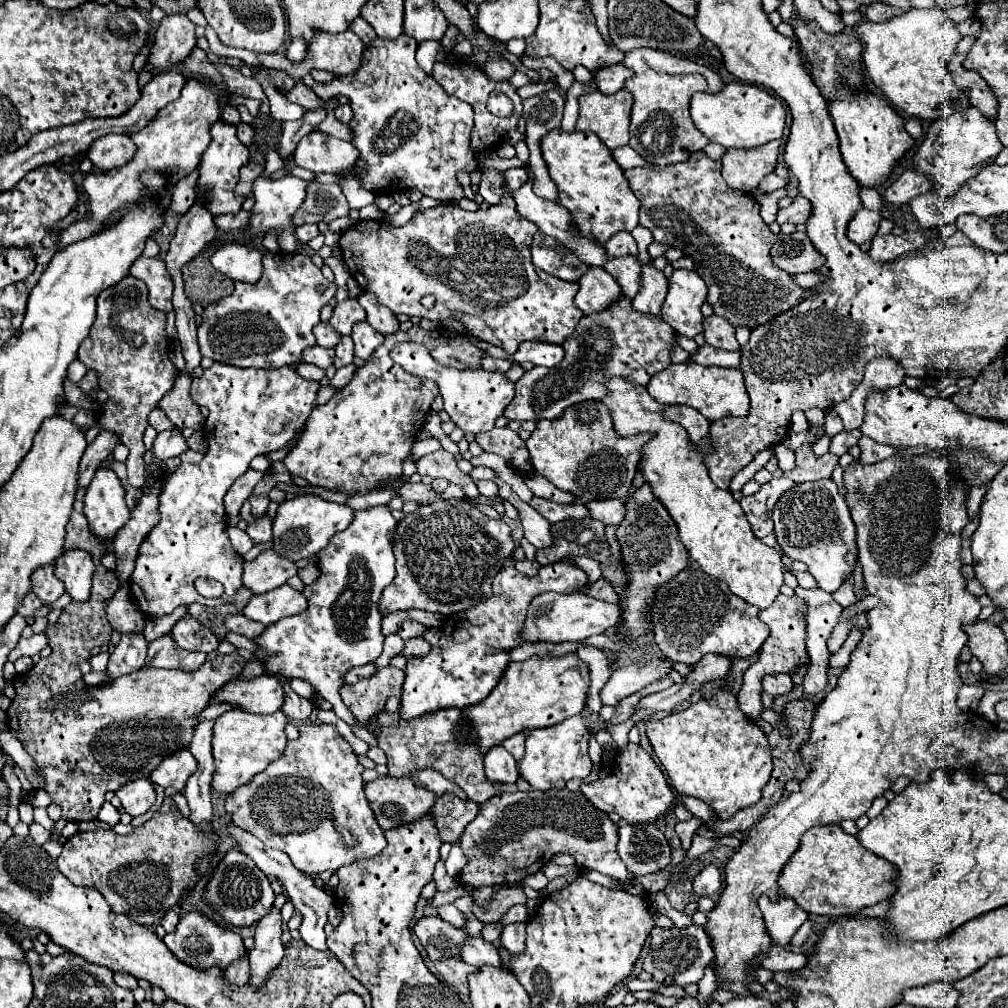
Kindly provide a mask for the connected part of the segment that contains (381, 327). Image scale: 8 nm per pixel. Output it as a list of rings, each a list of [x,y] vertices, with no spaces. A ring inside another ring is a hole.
[[[363,291],[359,297],[357,297],[359,305],[365,309],[367,313],[367,323],[379,331],[381,335],[389,335],[393,331],[399,329],[399,323],[397,323],[397,317],[393,315],[391,309],[387,309],[385,305],[381,305],[369,291]]]

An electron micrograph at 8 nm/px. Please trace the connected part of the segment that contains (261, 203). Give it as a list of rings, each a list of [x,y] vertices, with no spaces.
[[[261,175],[255,183],[253,183],[253,195],[255,195],[255,205],[251,209],[251,219],[249,219],[249,227],[241,231],[241,235],[245,239],[253,239],[253,237],[261,237],[269,231],[277,233],[277,243],[281,247],[281,251],[285,253],[295,253],[297,251],[297,237],[295,237],[295,223],[293,223],[293,215],[299,209],[301,201],[305,199],[305,185],[307,181],[287,175],[283,179],[271,181],[265,175]]]

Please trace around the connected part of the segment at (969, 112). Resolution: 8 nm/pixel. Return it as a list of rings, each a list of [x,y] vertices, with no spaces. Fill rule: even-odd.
[[[967,107],[965,111],[932,121],[913,159],[913,169],[925,171],[939,193],[953,195],[967,179],[977,175],[985,165],[991,165],[1001,149],[1003,145],[997,139],[995,123],[989,121],[977,107]]]

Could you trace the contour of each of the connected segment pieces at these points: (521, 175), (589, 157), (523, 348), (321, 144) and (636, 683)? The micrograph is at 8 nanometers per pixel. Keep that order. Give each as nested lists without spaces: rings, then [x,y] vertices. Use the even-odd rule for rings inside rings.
[[[517,167],[517,169],[507,169],[505,171],[505,183],[511,191],[517,191],[523,183],[529,181],[529,175],[525,171],[525,167]]]
[[[547,133],[541,141],[541,151],[547,161],[551,179],[559,189],[559,203],[569,209],[581,233],[603,245],[619,231],[633,231],[639,225],[639,201],[629,189],[623,169],[605,149],[605,143],[595,133]]]
[[[525,341],[519,345],[517,353],[513,355],[513,361],[523,363],[529,361],[533,365],[543,365],[543,367],[555,367],[561,363],[565,351],[561,345],[549,345],[541,341]]]
[[[311,131],[297,143],[293,159],[299,167],[315,175],[317,173],[339,175],[355,165],[355,161],[359,159],[359,151],[347,141],[325,135],[321,131]]]
[[[653,659],[653,661],[647,661],[645,665],[619,667],[617,671],[613,671],[609,681],[601,689],[601,693],[599,693],[601,703],[617,705],[621,699],[647,687],[649,683],[653,683],[661,677],[669,677],[671,665],[673,663],[669,663],[669,659]]]

